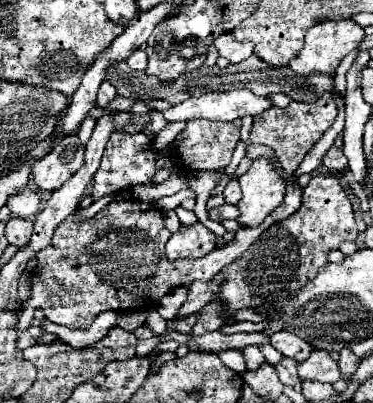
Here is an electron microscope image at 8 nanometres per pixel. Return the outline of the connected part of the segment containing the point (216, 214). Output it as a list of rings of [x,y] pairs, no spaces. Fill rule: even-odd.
[[[223,204],[223,206],[219,206],[219,208],[209,210],[207,214],[209,214],[209,218],[211,218],[211,220],[221,222],[221,220],[229,220],[229,218],[233,218],[233,220],[235,220],[235,218],[239,216],[239,210],[237,210],[235,206],[231,206],[231,204]]]

